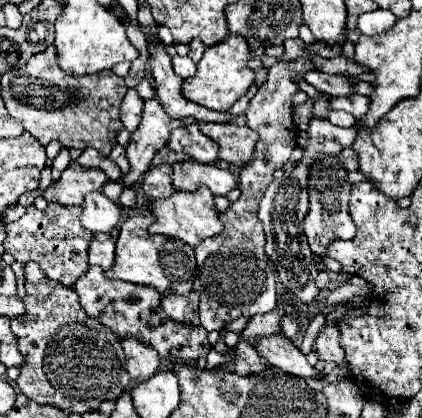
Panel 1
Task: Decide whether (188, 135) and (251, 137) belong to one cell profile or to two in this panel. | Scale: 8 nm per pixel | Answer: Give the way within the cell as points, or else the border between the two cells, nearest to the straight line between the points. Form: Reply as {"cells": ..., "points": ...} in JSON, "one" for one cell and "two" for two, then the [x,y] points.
{"cells":"two","points":[[199,124],[202,133],[210,137],[210,139],[216,141],[216,143],[219,145],[218,155],[220,163]]}

